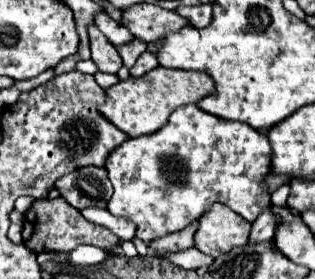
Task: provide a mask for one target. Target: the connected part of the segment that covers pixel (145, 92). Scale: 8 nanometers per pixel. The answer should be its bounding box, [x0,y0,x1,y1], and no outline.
[98,68,214,138]

